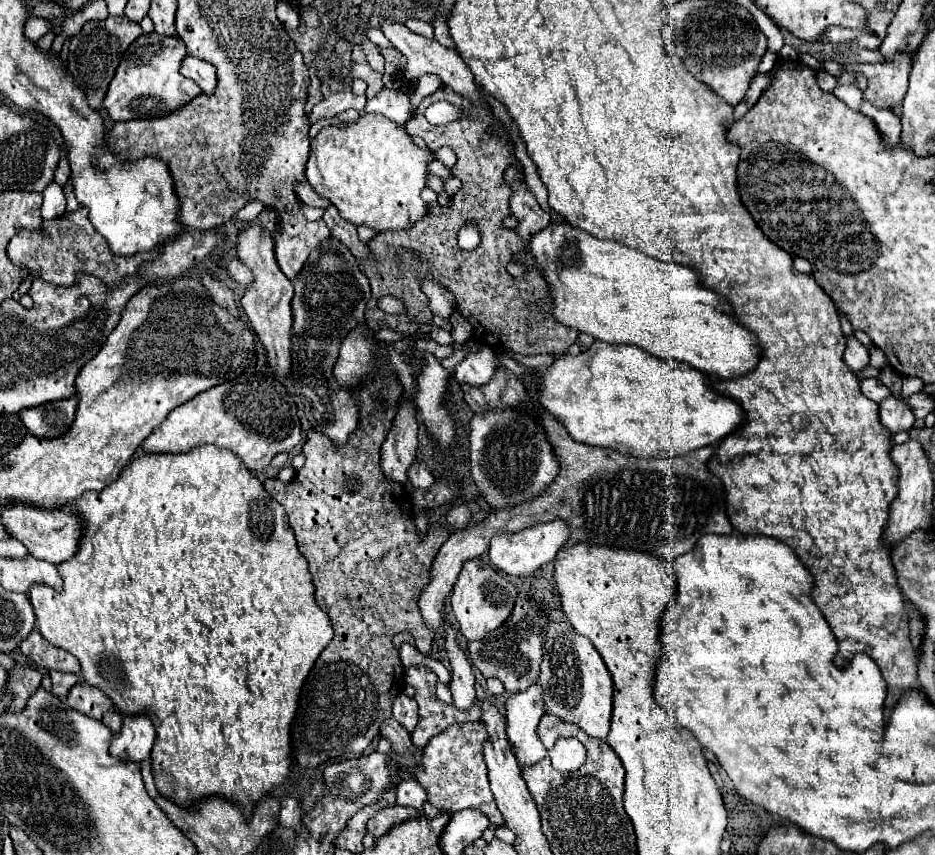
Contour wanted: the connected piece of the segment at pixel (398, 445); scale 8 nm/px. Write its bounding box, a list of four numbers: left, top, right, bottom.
[381,405,419,491]

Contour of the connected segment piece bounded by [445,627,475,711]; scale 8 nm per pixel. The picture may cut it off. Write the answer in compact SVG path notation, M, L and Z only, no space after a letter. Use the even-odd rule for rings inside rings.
M447 627L445 631L445 647L447 647L447 655L451 659L451 683L449 689L453 693L453 703L457 709L467 711L473 703L475 703L475 675L473 669L465 657L465 653L461 651L461 647L455 641L455 631Z

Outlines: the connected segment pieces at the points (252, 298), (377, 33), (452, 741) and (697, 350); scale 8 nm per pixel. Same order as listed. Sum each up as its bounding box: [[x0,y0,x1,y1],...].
[[237,219,293,377],[367,28,393,48],[415,721,503,827],[529,219,761,379]]

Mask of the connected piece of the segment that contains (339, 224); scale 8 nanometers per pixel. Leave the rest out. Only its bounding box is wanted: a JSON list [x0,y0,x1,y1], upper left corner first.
[321,205,373,261]

